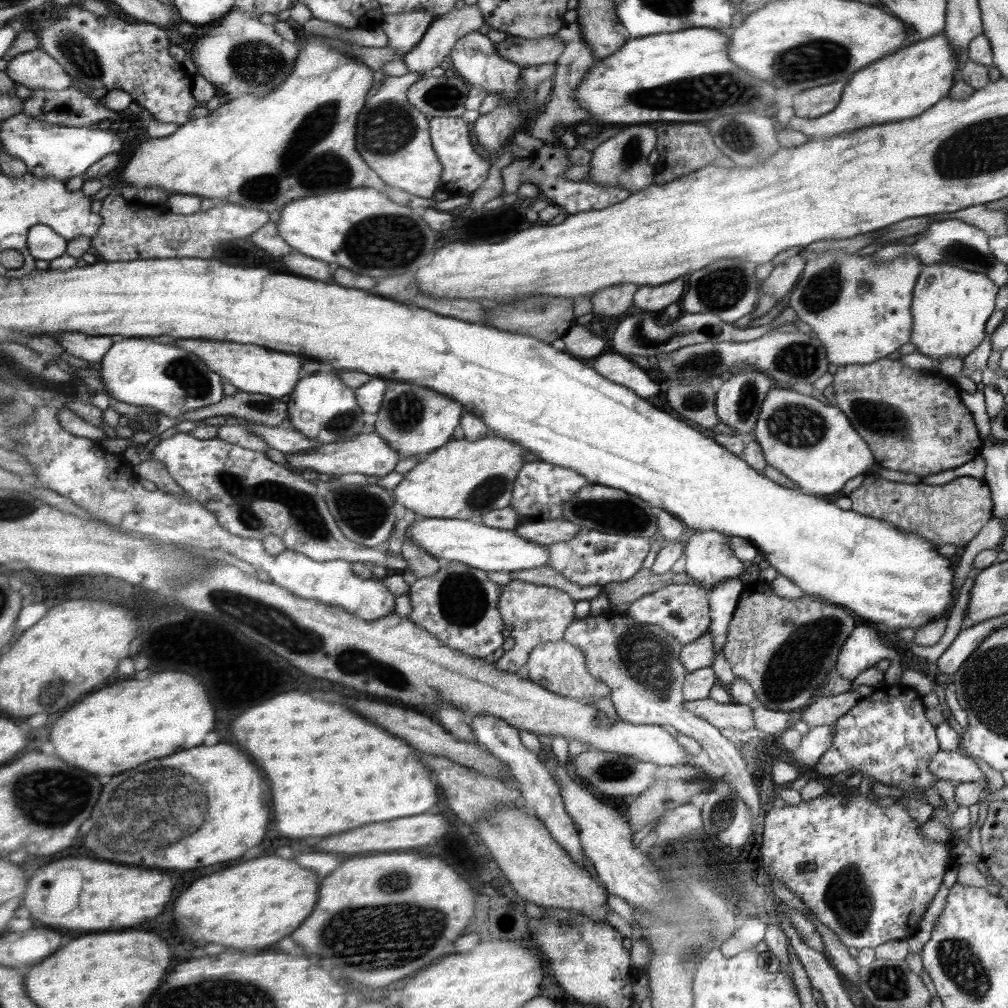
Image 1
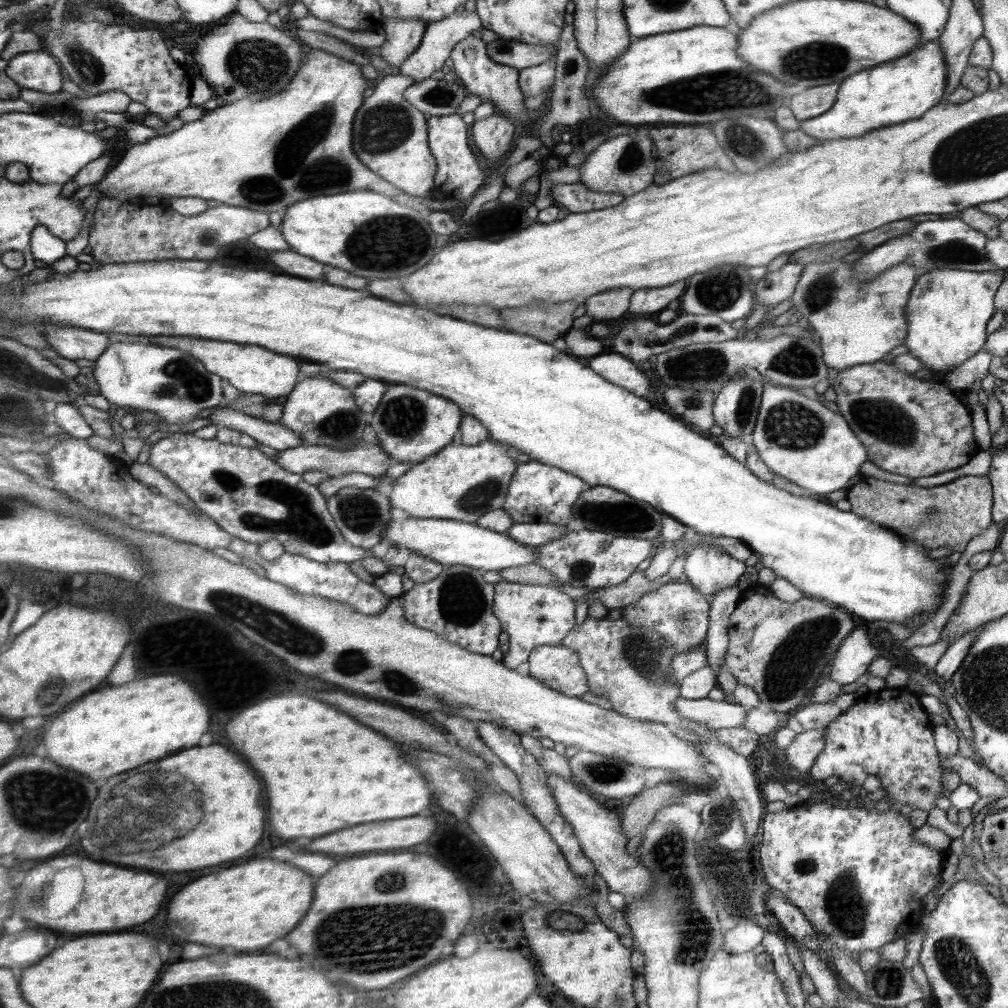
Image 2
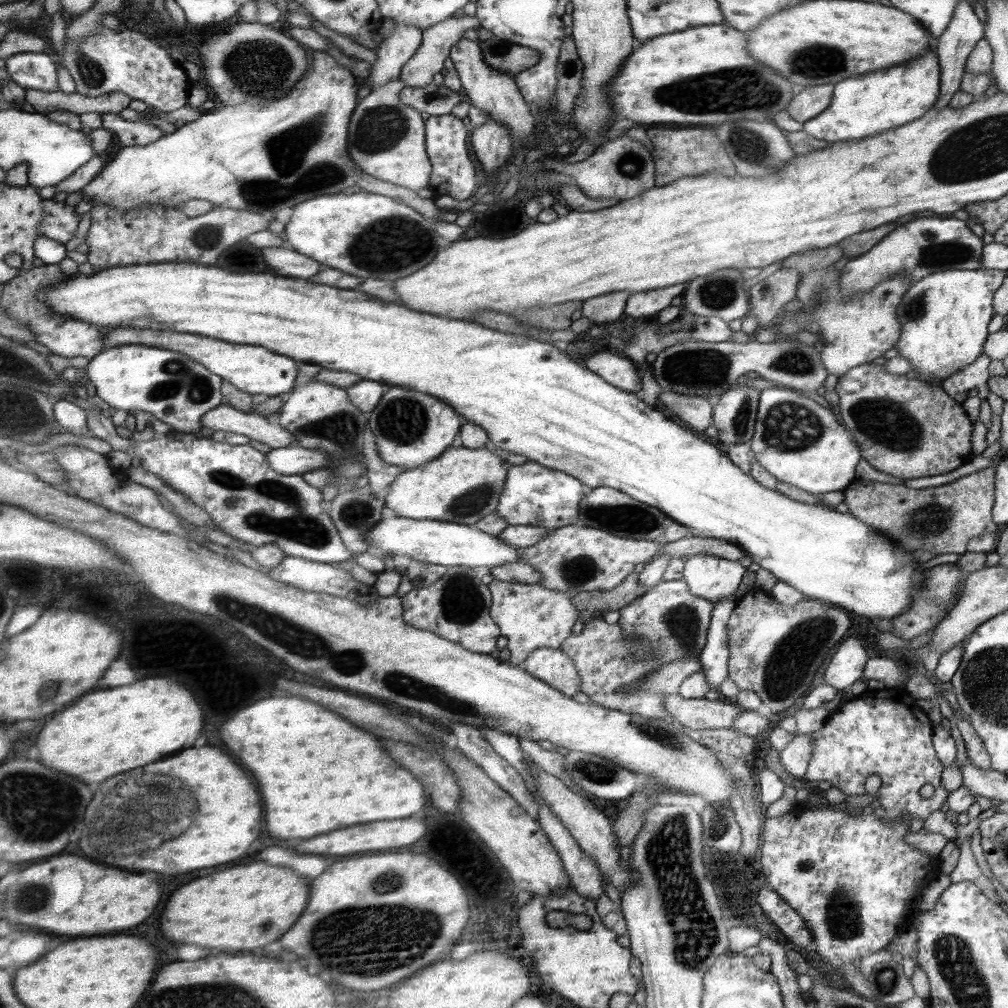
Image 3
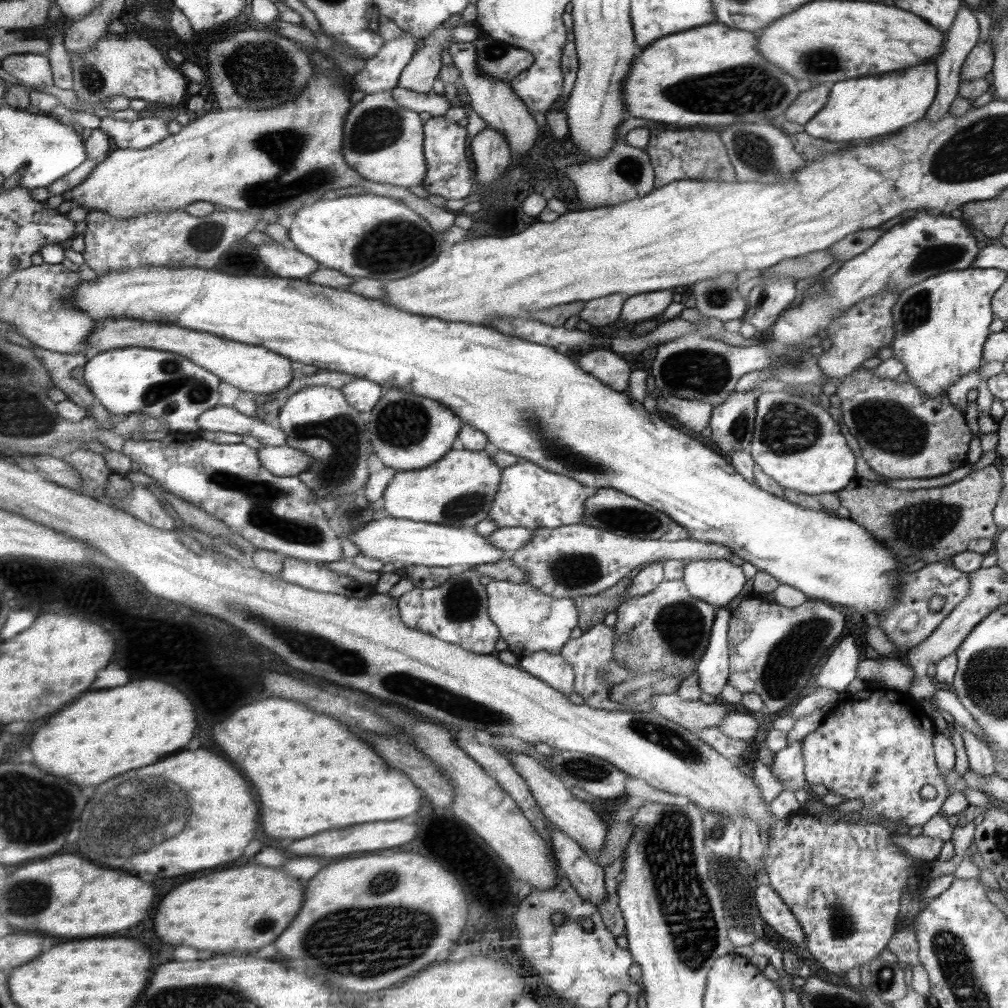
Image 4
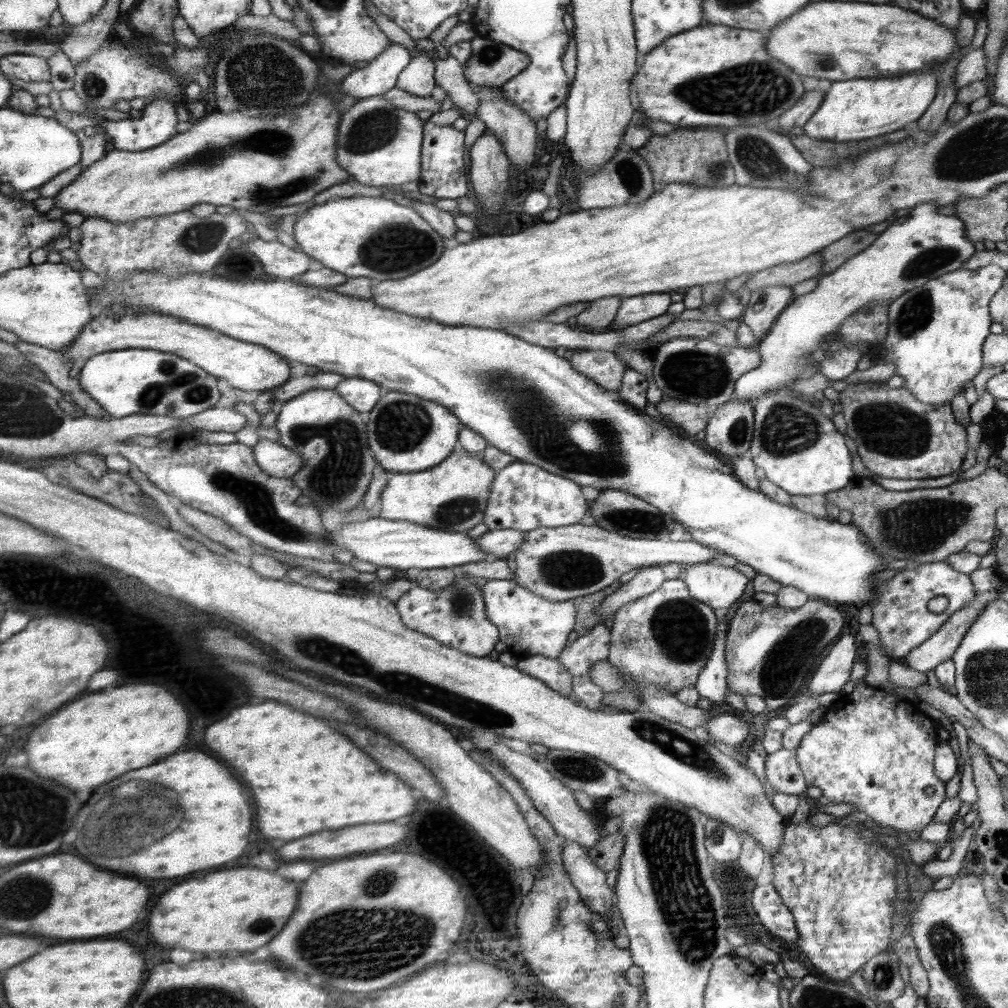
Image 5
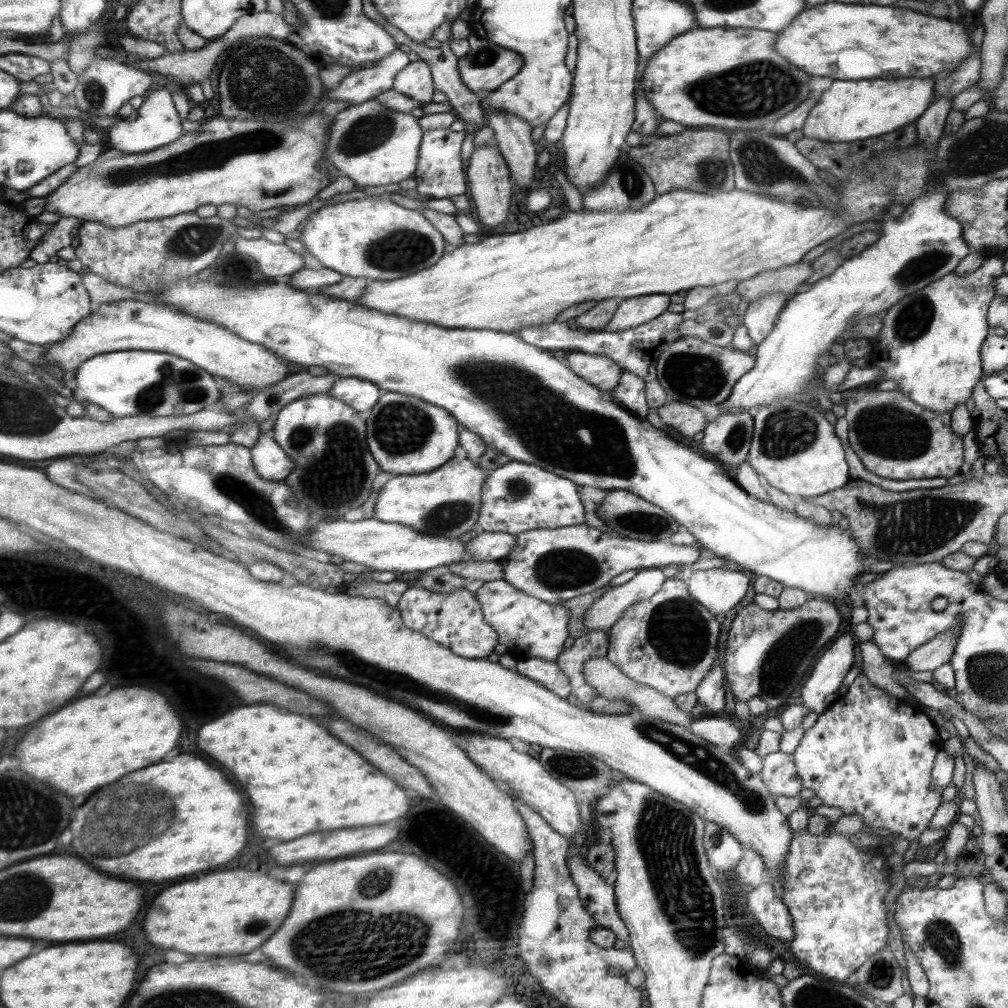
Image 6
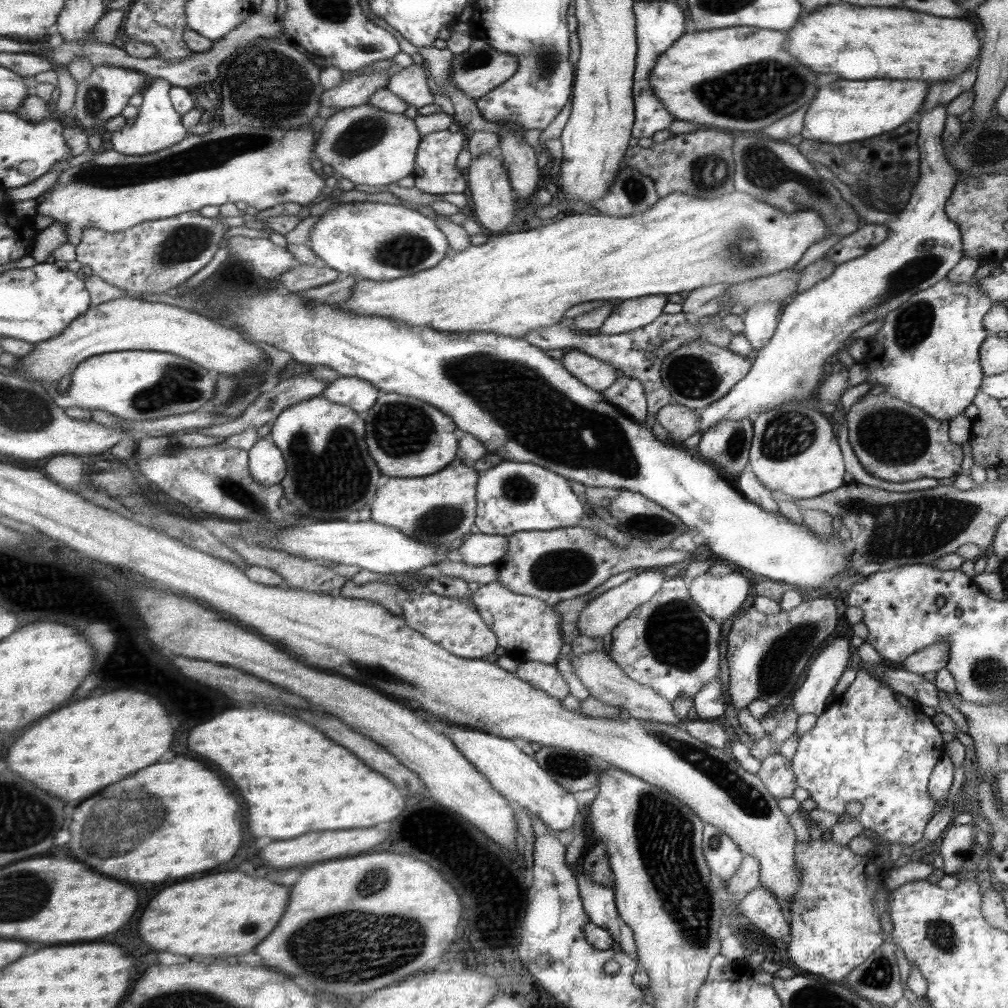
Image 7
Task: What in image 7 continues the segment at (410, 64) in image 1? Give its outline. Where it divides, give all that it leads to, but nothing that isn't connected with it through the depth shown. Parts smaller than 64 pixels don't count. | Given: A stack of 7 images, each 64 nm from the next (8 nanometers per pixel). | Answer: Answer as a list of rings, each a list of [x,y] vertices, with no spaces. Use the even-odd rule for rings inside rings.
[[[415,63],[390,77],[387,89],[402,97],[408,106],[417,109],[434,102],[424,67]]]

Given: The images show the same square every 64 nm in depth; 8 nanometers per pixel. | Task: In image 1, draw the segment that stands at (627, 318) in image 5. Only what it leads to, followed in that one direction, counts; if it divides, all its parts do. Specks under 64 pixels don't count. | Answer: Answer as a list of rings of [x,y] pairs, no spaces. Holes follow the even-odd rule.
[[[678,278],[678,282],[670,282],[670,286],[640,286],[633,300],[633,308],[642,310],[662,310],[672,302],[680,300],[685,294],[684,280]]]

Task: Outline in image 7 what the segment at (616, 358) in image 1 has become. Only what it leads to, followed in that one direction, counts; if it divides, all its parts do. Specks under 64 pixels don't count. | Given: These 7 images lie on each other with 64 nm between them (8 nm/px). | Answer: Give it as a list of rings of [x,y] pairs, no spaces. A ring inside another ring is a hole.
[[[572,350],[564,354],[561,360],[565,362],[566,370],[595,391],[609,389],[620,376],[609,362],[585,354],[584,351]]]

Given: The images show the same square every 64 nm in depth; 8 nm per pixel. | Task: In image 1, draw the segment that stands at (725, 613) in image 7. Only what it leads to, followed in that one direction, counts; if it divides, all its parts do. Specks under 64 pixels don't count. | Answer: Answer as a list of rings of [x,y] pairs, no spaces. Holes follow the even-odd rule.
[[[708,530],[692,532],[685,542],[685,573],[706,590],[736,578],[744,570],[728,540],[725,534]]]

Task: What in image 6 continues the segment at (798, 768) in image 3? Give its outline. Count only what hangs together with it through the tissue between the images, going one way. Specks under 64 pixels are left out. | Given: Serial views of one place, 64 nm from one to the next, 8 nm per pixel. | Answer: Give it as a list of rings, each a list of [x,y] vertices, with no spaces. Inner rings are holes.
[[[782,751],[768,754],[763,758],[760,774],[766,786],[776,796],[798,797],[804,788],[792,754]]]

